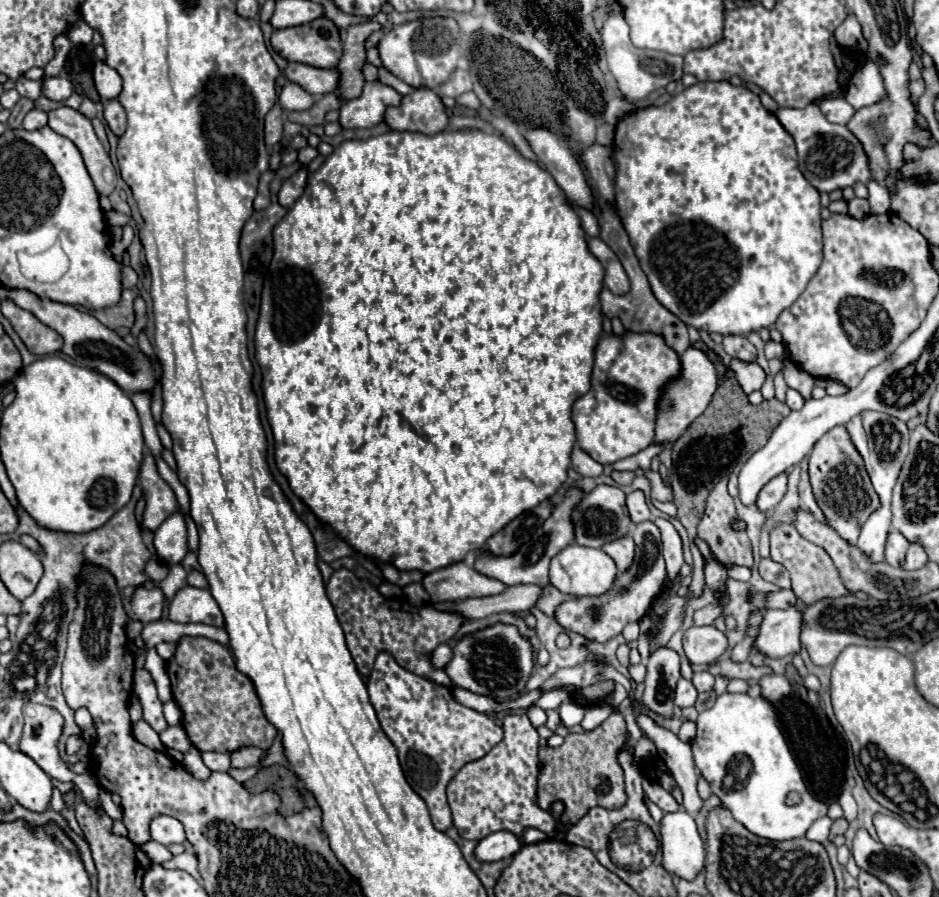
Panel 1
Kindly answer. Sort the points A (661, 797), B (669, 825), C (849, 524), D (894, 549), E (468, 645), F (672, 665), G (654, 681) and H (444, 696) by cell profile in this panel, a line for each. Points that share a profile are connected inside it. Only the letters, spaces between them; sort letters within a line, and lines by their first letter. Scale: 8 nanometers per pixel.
A
B
C
D
E
F G
H

